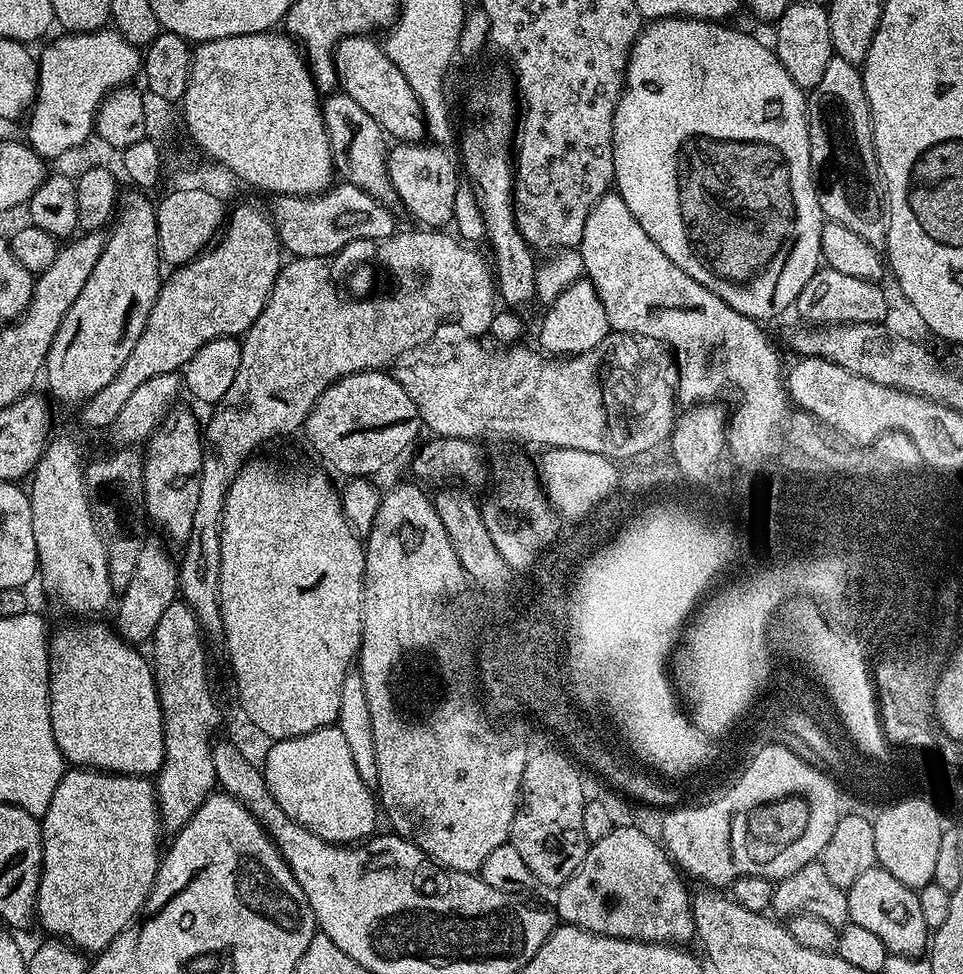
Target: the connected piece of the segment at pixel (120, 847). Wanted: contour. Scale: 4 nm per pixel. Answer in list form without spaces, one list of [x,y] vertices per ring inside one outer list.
[[[72,766],[65,771],[64,776],[58,782],[58,790],[54,790],[54,798],[50,798],[50,806],[46,806],[43,817],[40,820],[40,833],[42,834],[42,866],[40,867],[40,889],[36,895],[35,915],[40,916],[40,924],[45,928],[45,933],[56,938],[66,938],[69,944],[75,944],[77,948],[88,954],[99,954],[113,938],[133,923],[139,917],[144,903],[148,901],[150,890],[156,881],[156,871],[160,868],[162,859],[162,844],[160,848],[160,806],[156,802],[156,785],[151,779],[142,776],[122,776],[111,772],[102,772],[94,768],[81,768]]]

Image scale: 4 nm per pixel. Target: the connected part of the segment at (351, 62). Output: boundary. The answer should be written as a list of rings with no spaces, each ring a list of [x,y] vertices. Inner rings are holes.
[[[368,34],[347,36],[337,44],[334,57],[336,73],[340,75],[339,87],[377,120],[393,141],[406,144],[423,141],[426,136],[424,111],[412,89],[412,80],[404,77],[403,70],[396,65],[399,63],[372,39]]]

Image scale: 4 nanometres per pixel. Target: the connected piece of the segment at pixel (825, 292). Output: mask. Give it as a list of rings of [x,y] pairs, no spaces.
[[[827,266],[802,286],[802,294],[798,294],[794,305],[795,311],[800,311],[801,321],[819,322],[821,325],[830,324],[878,324],[887,321],[888,300],[880,289],[879,283],[850,278],[850,274],[842,274]]]

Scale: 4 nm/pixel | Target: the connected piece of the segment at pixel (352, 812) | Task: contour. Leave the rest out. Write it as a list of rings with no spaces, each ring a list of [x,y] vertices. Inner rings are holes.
[[[319,728],[310,734],[277,740],[271,746],[262,763],[264,784],[274,802],[294,822],[332,844],[349,846],[367,841],[377,831],[377,797],[370,785],[362,782],[346,734],[340,728]]]

